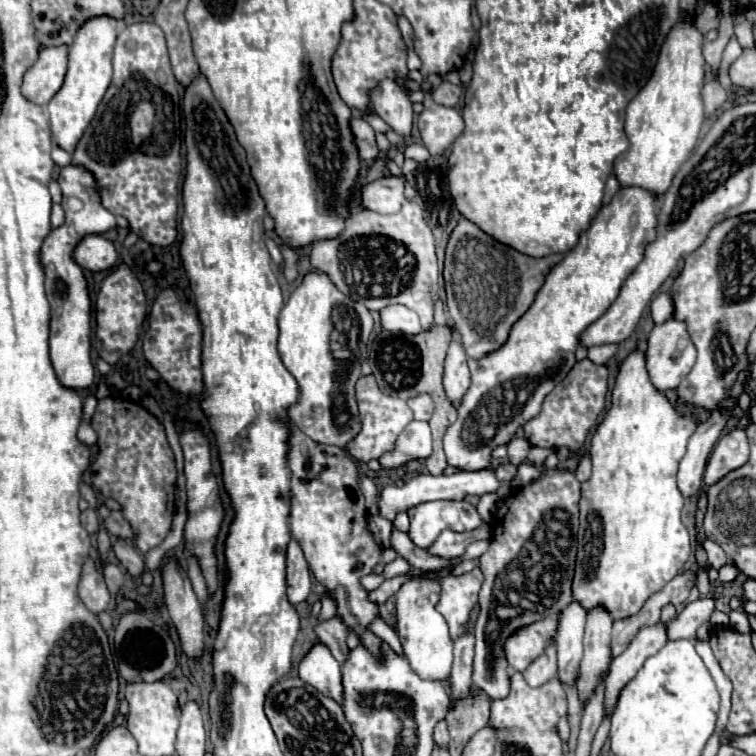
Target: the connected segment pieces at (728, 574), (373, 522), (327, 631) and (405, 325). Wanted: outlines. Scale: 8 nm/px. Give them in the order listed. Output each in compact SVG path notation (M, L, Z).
M733 562L719 568L719 580L721 582L733 582L737 576L739 576L739 568Z
M367 516L367 530L371 530L371 536L375 538L375 542L379 542L379 546L389 548L389 536L391 536L391 528L393 524L381 516Z
M333 616L331 620L317 620L315 622L315 632L317 632L319 640L331 650L331 654L341 664L347 660L347 654L349 654L349 648L345 644L347 630L349 630L347 624L339 616Z
M403 304L383 308L381 310L381 326L383 326L383 330L389 330L389 332L403 332L403 334L421 332L419 316Z

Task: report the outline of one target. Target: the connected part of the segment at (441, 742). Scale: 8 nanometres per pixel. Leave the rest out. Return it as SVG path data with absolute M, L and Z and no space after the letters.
M439 722L435 726L435 744L439 750L445 750L447 748L447 740L449 740L449 732L447 732L447 724L445 722Z

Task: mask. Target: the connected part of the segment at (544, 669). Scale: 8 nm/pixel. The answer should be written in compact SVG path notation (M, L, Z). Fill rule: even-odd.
M553 640L545 648L545 652L535 662L531 662L531 666L523 672L523 676L531 686L541 686L557 676L557 646Z

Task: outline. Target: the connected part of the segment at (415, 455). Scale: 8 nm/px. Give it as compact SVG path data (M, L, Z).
M411 422L397 438L395 450L383 454L379 462L383 468L399 468L411 460L429 458L431 450L433 450L433 438L429 422Z

